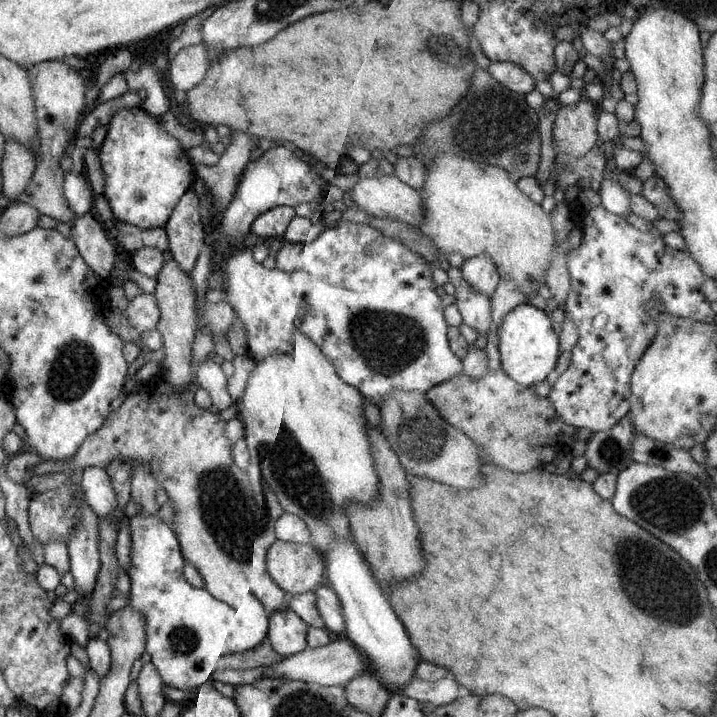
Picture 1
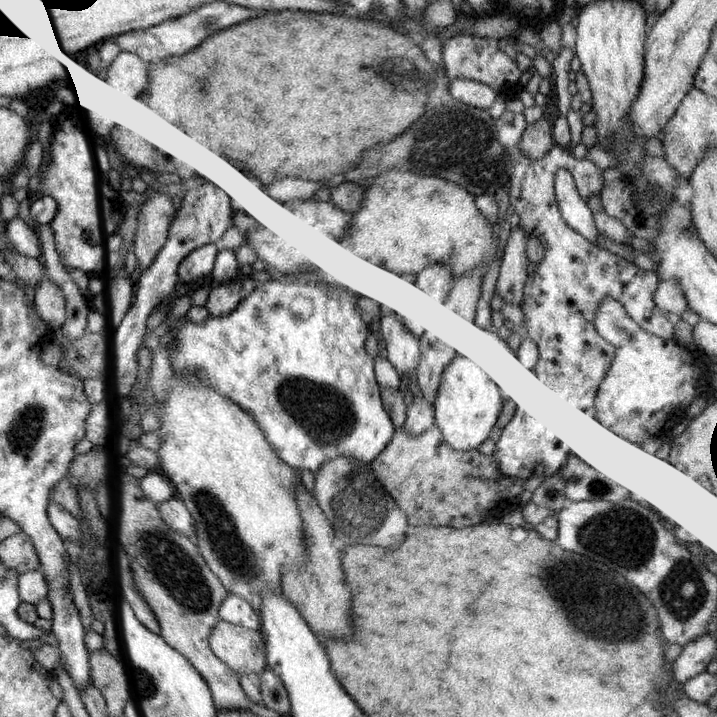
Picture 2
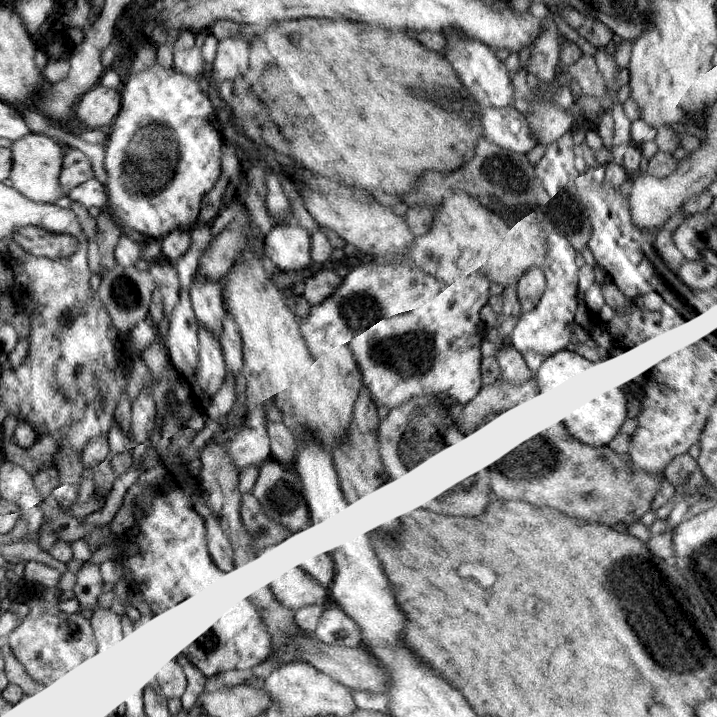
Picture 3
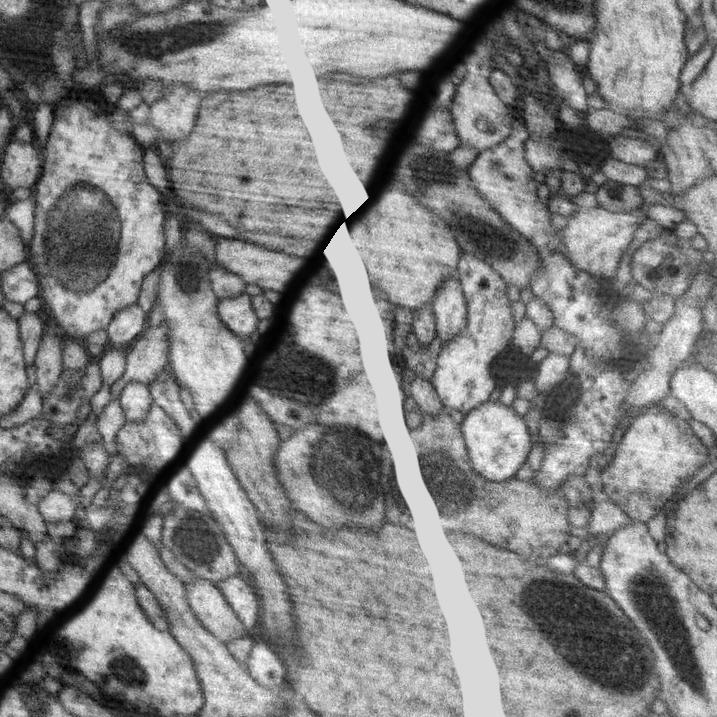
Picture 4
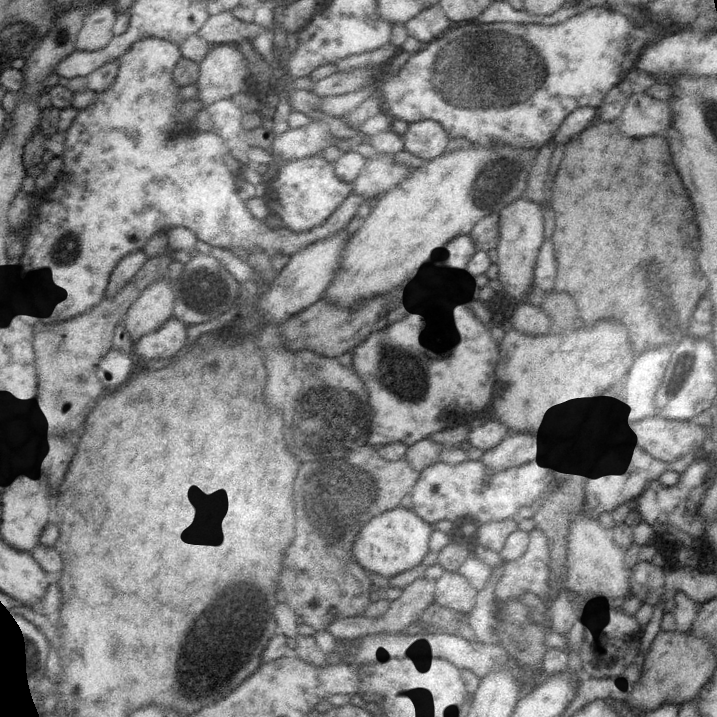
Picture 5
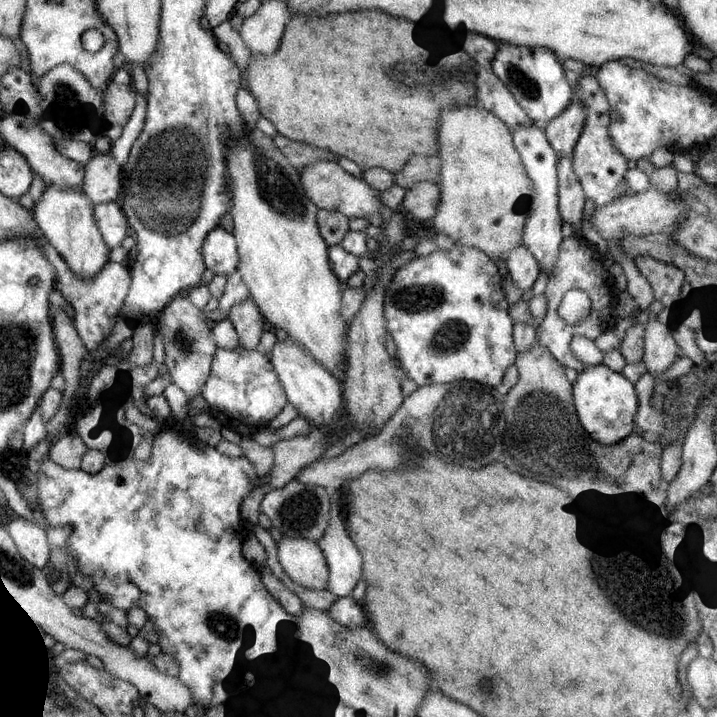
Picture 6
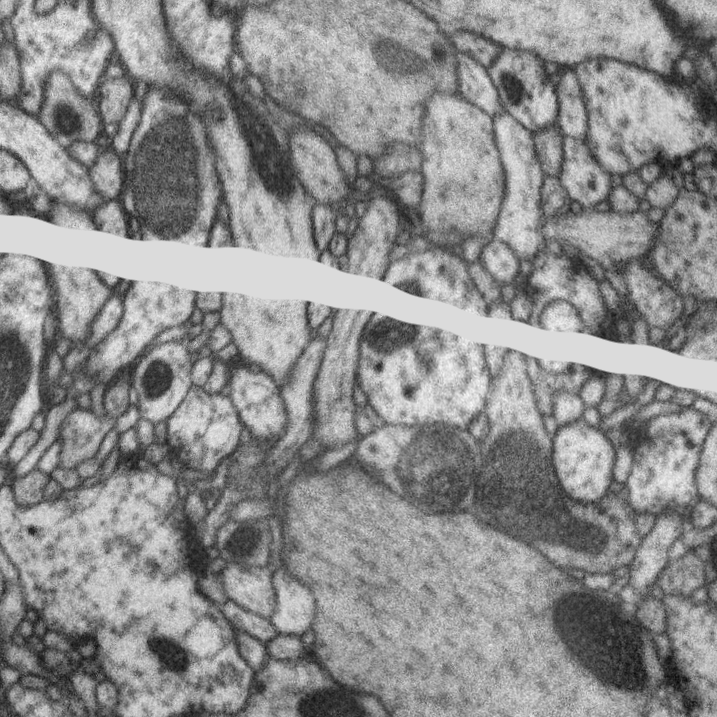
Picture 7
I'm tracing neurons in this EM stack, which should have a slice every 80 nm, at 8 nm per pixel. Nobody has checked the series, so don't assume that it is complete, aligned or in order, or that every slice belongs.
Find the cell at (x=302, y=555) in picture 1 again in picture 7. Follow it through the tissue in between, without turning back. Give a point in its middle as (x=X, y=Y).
(x=252, y=588)

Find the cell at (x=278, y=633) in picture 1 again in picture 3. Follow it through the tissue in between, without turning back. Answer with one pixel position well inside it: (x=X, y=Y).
(x=300, y=691)

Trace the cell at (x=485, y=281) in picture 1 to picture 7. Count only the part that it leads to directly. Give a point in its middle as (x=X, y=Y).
(x=520, y=226)

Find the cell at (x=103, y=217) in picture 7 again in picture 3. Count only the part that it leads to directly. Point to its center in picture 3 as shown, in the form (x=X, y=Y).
(x=91, y=193)

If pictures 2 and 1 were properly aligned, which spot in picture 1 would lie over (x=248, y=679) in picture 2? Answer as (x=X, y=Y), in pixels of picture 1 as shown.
(x=298, y=592)

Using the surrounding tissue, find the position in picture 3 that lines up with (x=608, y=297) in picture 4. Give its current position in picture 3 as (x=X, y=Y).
(x=659, y=266)

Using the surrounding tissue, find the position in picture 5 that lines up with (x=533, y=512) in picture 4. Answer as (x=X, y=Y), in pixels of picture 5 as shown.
(x=333, y=585)

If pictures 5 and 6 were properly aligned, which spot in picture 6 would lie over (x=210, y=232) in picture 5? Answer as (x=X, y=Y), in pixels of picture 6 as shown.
(x=253, y=487)

